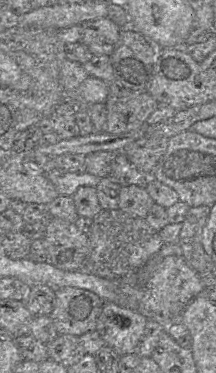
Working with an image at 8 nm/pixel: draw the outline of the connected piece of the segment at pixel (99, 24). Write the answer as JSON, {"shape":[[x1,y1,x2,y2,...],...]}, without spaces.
{"shape":[[108,17,87,21,82,24,81,42,93,55,110,56,118,43,121,30]]}

